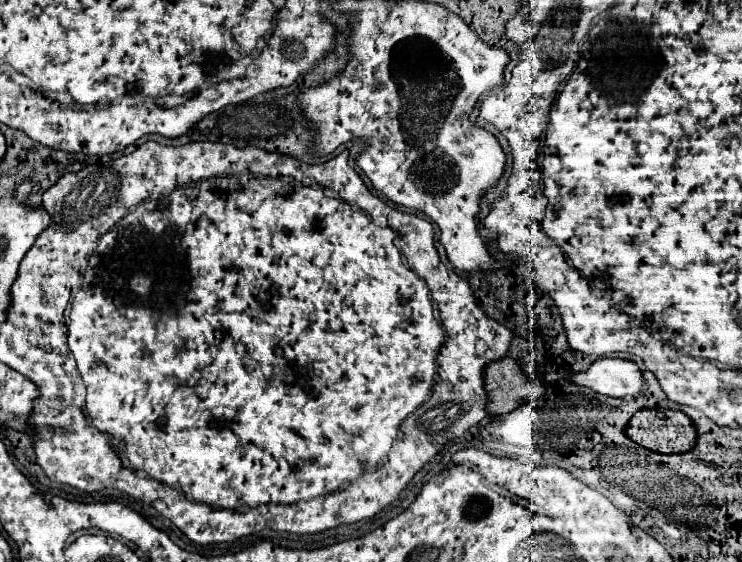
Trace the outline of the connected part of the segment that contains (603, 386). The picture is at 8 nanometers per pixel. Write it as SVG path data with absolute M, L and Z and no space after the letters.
M600 358L588 370L572 374L566 380L578 386L586 386L596 394L614 398L634 396L644 386L638 366L630 360L620 358Z

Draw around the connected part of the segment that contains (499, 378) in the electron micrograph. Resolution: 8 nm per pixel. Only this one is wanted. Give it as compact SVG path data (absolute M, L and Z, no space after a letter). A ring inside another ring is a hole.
M500 358L494 360L486 366L484 372L484 388L488 390L488 414L508 414L514 408L518 408L520 404L524 404L526 400L538 398L544 394L544 384L534 384L528 380L528 376L524 374L522 366L518 362L514 362L512 358Z

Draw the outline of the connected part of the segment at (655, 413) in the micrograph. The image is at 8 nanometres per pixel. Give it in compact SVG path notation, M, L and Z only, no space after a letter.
M654 408L636 412L626 426L626 436L652 452L676 454L694 448L696 428L684 412Z

